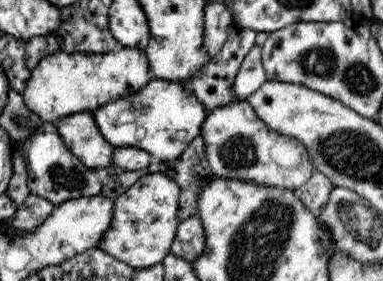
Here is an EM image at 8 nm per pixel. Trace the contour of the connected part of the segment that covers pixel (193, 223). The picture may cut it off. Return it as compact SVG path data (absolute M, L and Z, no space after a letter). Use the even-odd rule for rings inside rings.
M193 215L191 218L179 222L176 237L172 242L171 253L192 263L204 251L204 228L200 218Z

